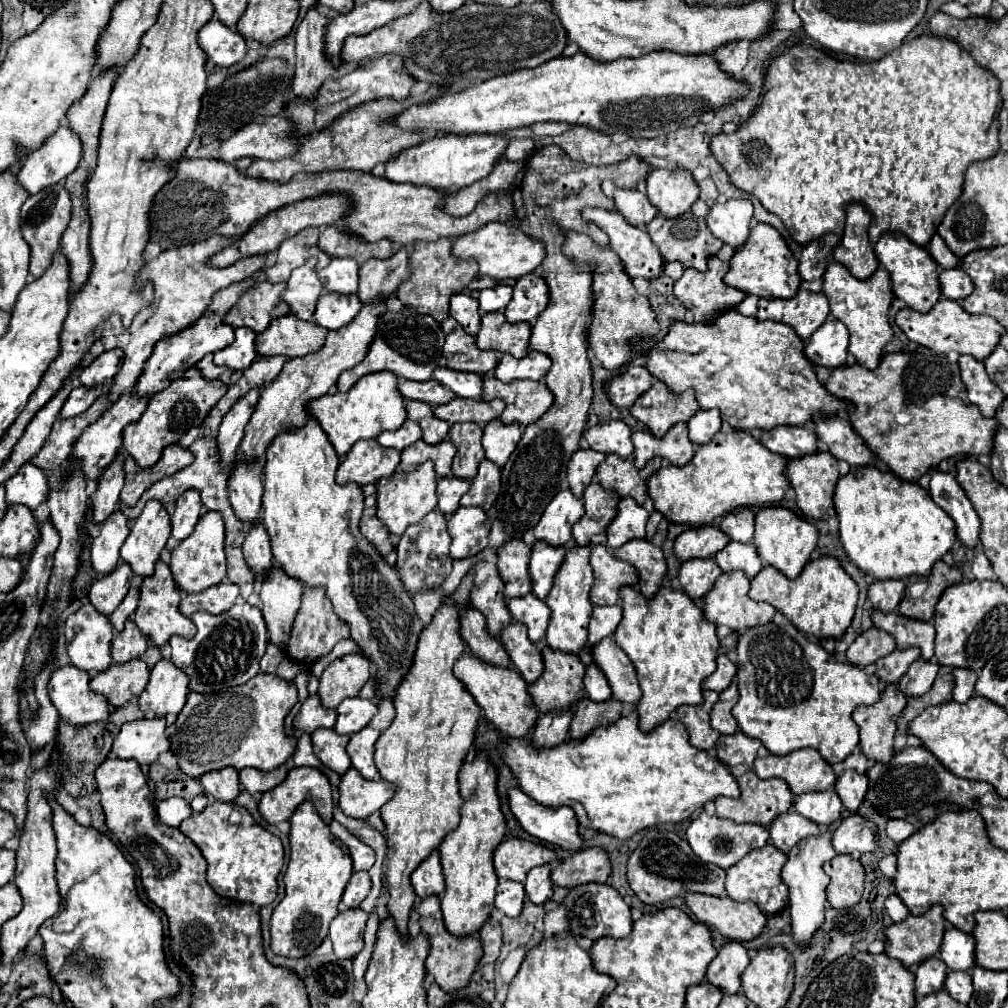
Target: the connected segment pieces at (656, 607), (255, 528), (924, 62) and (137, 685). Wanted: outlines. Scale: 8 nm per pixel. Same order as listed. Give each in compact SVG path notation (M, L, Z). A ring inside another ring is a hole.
M626 586L622 596L622 620L614 632L616 644L636 666L642 696L636 704L640 730L650 732L670 718L684 704L702 702L702 682L716 670L716 626L708 622L702 610L684 590L662 588L652 600L646 600L638 588Z
M308 418L308 422L306 422L302 428L290 428L290 430L280 432L280 434L272 440L272 444L268 446L268 450L266 450L264 494L262 494L262 522L264 522L264 524L258 520L258 522L252 522L252 526L248 528L248 534L246 534L246 540L244 540L244 558L246 558L246 562L250 564L250 568L254 570L254 574L260 574L260 576L262 576L262 574L272 566L272 554L274 554L274 562L276 562L288 576L294 576L294 578L302 580L306 586L324 586L324 588L326 588L326 596L328 596L330 602L334 604L336 616L338 616L340 620L344 620L344 622L350 624L352 640L354 640L356 644L360 644L362 650L364 650L364 654L370 656L372 662L376 664L376 674L378 674L378 682L380 682L378 690L380 690L380 696L386 698L386 696L394 696L396 686L398 686L400 680L406 676L406 672L408 672L410 664L412 664L412 656L414 656L414 650L416 650L416 642L418 642L418 636L420 636L424 624L416 618L412 598L400 588L400 582L398 582L398 576L396 576L394 568L392 568L390 564L386 564L386 560L374 550L374 546L358 532L358 522L360 522L360 516L362 516L362 510L364 510L364 492L362 492L362 488L360 488L358 484L352 484L352 482L350 482L350 484L340 486L340 484L336 482L338 464L340 464L340 460L338 460L336 450L332 448L330 440L326 438L324 430L320 428L320 424L318 424L314 418Z
M934 36L914 38L910 42L904 42L898 50L894 50L890 56L878 62L836 60L832 56L826 56L818 48L798 44L798 46L792 46L788 52L784 52L770 64L766 80L764 80L762 102L754 110L754 116L750 116L748 122L744 122L744 126L740 126L734 134L718 134L718 138L712 140L710 148L716 160L722 164L722 168L728 172L730 182L736 188L756 196L768 212L776 214L800 246L806 246L814 238L822 238L824 234L830 234L830 232L842 234L844 222L846 222L846 206L852 202L858 202L872 214L872 224L868 229L872 244L876 244L878 238L882 238L882 234L886 232L902 232L906 234L906 238L910 238L910 242L926 248L930 238L936 234L938 222L942 222L946 210L960 198L966 168L976 160L992 158L1000 150L1000 142L996 134L996 124L998 124L996 116L1002 106L1002 100L1000 100L998 90L1000 90L1000 82L988 70L978 66L956 42L946 40L946 38L934 38Z
M130 660L126 664L112 664L108 670L94 674L90 688L104 694L112 706L126 704L132 696L140 696L148 684L150 668L142 660Z

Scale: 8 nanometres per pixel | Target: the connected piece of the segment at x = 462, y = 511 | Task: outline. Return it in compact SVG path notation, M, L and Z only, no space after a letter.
M458 508L450 520L448 520L448 532L452 538L450 556L452 558L470 558L476 556L480 550L488 546L488 532L490 532L490 520L482 508Z

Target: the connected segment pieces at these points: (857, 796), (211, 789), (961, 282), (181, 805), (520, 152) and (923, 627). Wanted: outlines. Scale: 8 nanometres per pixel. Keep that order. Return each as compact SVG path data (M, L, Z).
M844 770L840 776L838 776L838 782L834 786L836 794L840 796L842 804L846 810L850 812L856 812L866 796L866 790L868 790L868 778L858 774L856 770Z
M212 770L210 774L204 774L200 778L204 792L214 796L218 802L234 802L234 798L240 792L238 772L236 770Z
M942 270L940 288L942 288L944 298L962 302L962 298L968 298L972 294L974 284L964 270Z
M166 798L166 800L158 802L156 812L158 812L158 820L162 824L174 826L174 828L180 826L180 822L190 818L190 814L192 814L190 804L184 798Z
M510 139L505 157L510 161L522 161L535 151L535 143L532 139Z
M872 612L872 620L876 628L882 628L896 640L898 650L906 648L920 648L922 660L932 660L934 656L934 626L930 622L918 622L912 618L906 618L902 614L884 614L884 612Z

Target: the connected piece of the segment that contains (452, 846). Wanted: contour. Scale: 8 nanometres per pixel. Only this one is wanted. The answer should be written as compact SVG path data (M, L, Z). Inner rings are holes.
M478 750L472 762L462 764L460 768L460 796L464 798L464 806L460 810L462 820L456 830L448 832L438 852L434 850L420 866L412 872L412 886L420 898L430 894L442 894L442 914L446 928L452 934L474 934L482 928L490 912L494 910L494 894L498 886L498 876L492 866L492 854L496 846L502 842L506 832L506 818L500 810L500 796L496 790L498 770L488 760L486 750ZM444 870L444 874L442 874ZM446 878L446 888L444 888Z

